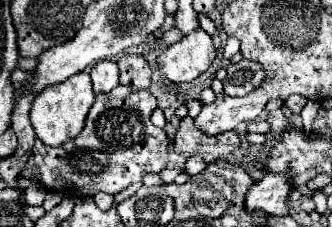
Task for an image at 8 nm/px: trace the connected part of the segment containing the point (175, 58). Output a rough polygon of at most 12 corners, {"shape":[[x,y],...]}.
{"shape":[[197,28],[169,46],[159,68],[175,84],[191,82],[217,58]]}

